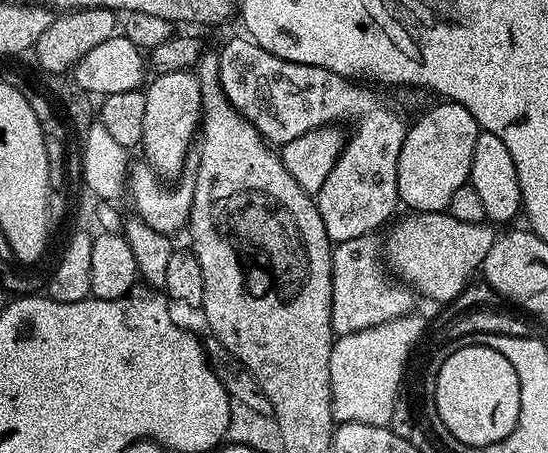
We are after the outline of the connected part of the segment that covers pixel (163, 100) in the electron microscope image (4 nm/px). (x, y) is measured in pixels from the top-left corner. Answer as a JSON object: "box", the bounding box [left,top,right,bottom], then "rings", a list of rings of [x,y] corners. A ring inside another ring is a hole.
{"box":[140,71,204,178],"rings":[[[193,71],[169,72],[163,76],[155,75],[145,89],[144,134],[140,145],[145,163],[160,178],[178,178],[183,175],[186,155],[190,143],[195,143],[204,119],[200,82]],[[174,176],[174,177],[166,177]]]}

